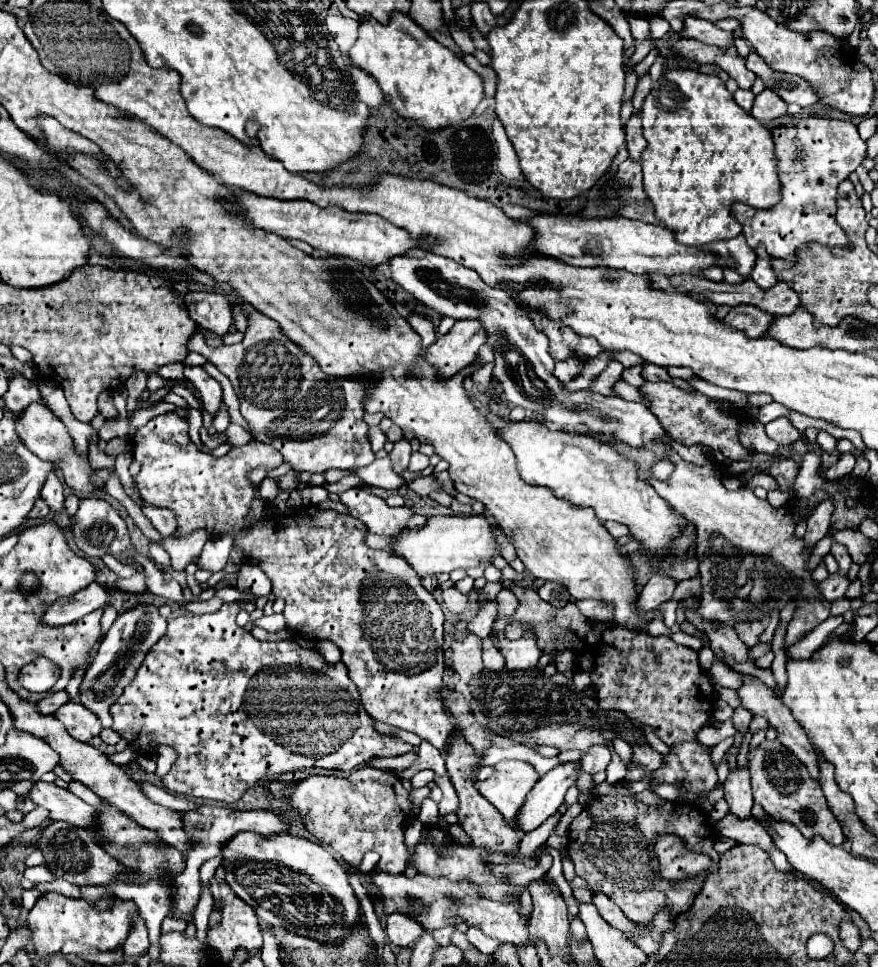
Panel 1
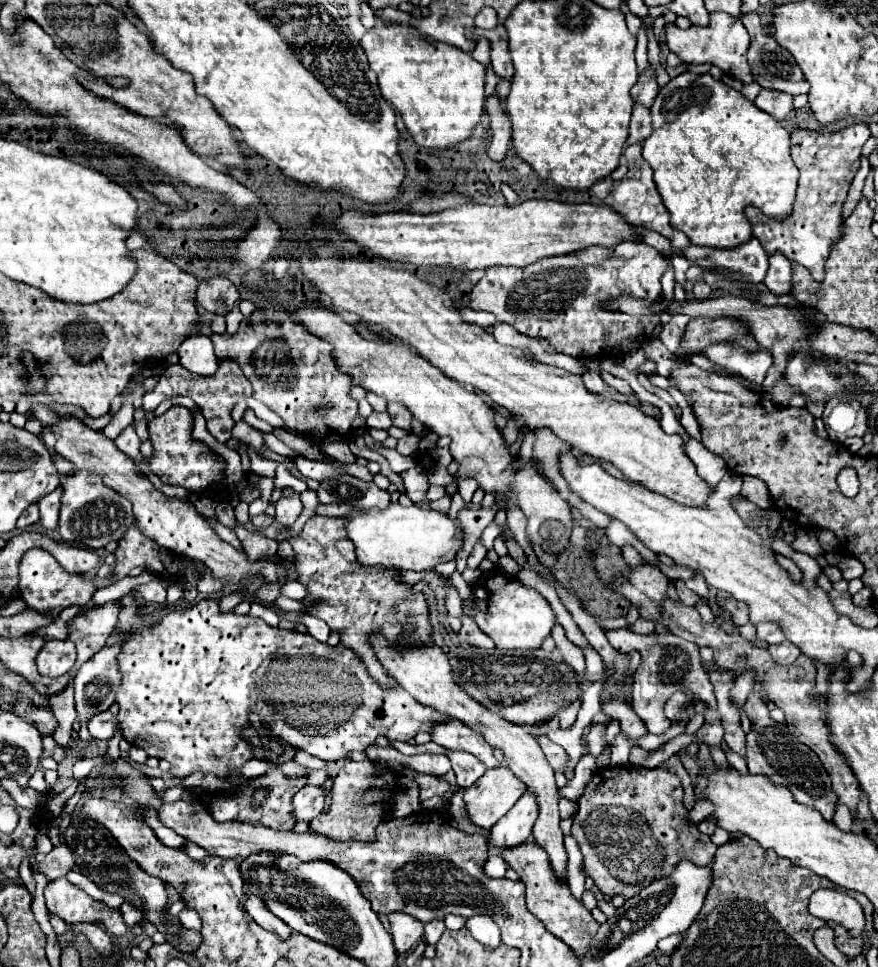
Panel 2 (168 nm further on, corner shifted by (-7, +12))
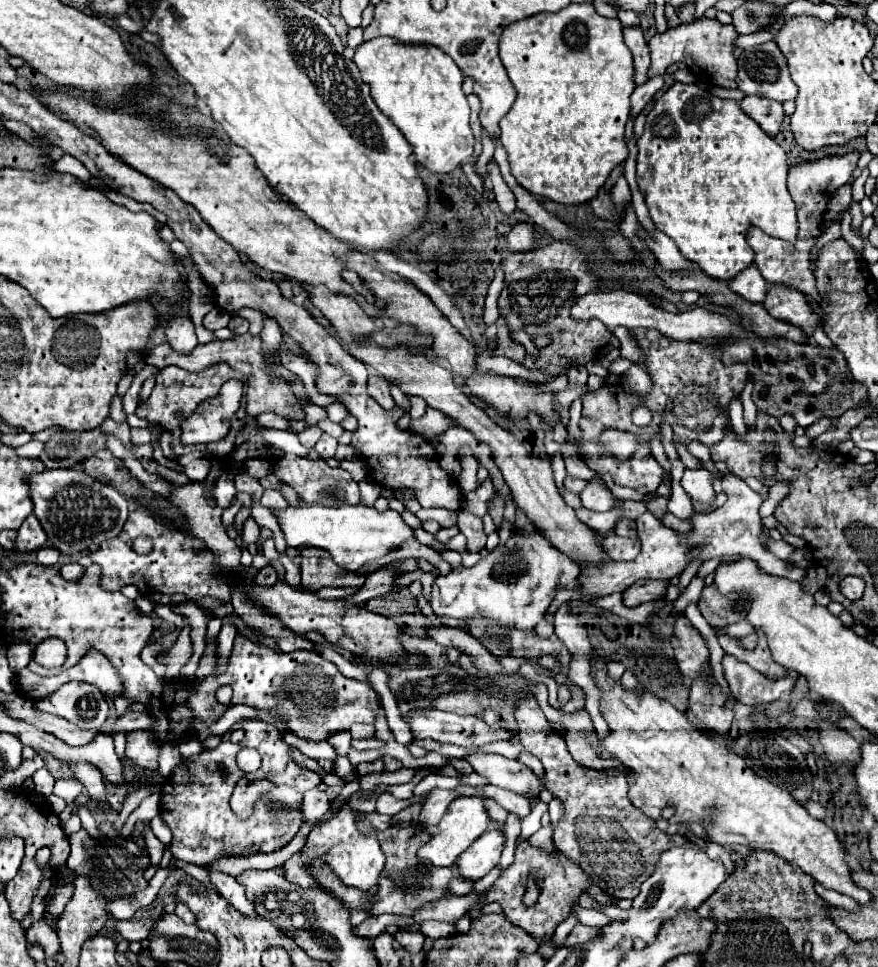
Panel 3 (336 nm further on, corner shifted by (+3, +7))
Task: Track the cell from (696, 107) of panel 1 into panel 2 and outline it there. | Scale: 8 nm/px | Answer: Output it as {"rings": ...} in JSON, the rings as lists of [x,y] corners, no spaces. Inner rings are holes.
{"rings":[[[683,72],[683,74],[675,76],[675,78],[671,78],[671,82],[667,82],[659,90],[659,94],[657,94],[657,98],[653,102],[653,108],[651,108],[651,124],[653,124],[653,134],[643,144],[643,156],[649,162],[649,166],[653,168],[653,172],[655,172],[655,184],[659,188],[659,194],[663,198],[665,208],[671,214],[671,224],[675,228],[679,228],[681,232],[685,232],[693,244],[699,244],[699,246],[715,246],[715,248],[733,248],[733,246],[739,246],[745,240],[749,240],[751,238],[751,226],[749,226],[749,220],[743,214],[743,208],[747,204],[753,204],[753,206],[761,208],[761,212],[767,214],[767,216],[771,216],[771,218],[785,218],[785,216],[789,216],[791,206],[793,206],[793,200],[795,200],[797,180],[799,180],[799,170],[793,164],[791,154],[789,154],[789,132],[781,126],[781,122],[777,122],[773,116],[765,114],[763,110],[759,110],[741,92],[729,88],[721,80],[715,80],[709,72],[707,74]]]}

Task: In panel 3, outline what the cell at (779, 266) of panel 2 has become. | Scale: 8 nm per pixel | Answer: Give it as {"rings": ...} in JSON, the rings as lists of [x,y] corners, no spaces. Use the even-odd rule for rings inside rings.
{"rings":[[[775,285],[767,293],[767,301],[763,307],[771,313],[771,317],[779,321],[787,321],[791,325],[799,325],[805,337],[813,337],[817,325],[823,325],[821,319],[811,311],[803,293],[795,293],[793,289],[783,289],[783,285]]]}

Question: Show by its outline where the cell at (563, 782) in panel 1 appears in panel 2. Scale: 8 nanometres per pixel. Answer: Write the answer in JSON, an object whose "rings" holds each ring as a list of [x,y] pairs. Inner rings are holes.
{"rings":[[[531,792],[523,794],[515,802],[515,806],[491,828],[489,846],[509,848],[511,844],[523,844],[531,836],[537,812],[539,812],[537,796]]]}

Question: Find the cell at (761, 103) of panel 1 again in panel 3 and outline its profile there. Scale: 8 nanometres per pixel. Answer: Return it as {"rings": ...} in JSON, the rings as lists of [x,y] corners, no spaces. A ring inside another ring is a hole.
{"rings":[[[745,97],[741,101],[741,109],[769,135],[775,137],[783,123],[783,105],[765,97]]]}

